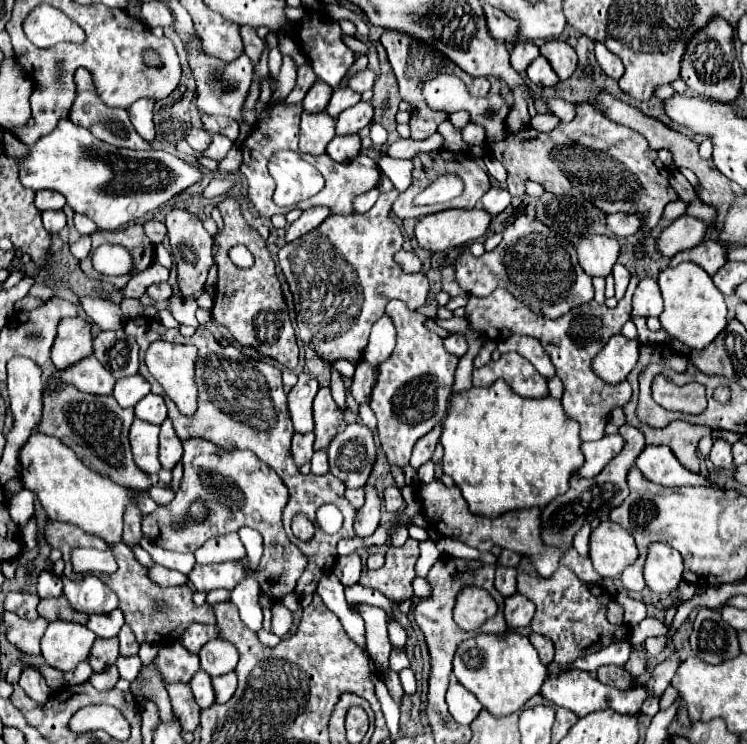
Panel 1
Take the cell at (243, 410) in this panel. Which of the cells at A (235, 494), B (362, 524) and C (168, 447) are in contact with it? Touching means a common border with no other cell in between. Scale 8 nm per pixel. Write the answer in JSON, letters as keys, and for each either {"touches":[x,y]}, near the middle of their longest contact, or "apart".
{"A":{"touches":[255,455]},"B":{"touches":[353,524]},"C":{"touches":[174,429]}}

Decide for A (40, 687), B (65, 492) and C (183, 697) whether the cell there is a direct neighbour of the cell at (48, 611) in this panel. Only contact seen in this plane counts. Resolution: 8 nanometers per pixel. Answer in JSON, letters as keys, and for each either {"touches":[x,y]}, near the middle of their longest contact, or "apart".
{"A":"apart","B":"apart","C":"apart"}

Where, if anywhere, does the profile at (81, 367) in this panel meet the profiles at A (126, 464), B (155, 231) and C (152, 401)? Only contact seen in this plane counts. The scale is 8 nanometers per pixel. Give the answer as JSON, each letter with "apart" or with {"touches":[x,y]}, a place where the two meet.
{"A":{"touches":[83,391]},"B":"apart","C":"apart"}

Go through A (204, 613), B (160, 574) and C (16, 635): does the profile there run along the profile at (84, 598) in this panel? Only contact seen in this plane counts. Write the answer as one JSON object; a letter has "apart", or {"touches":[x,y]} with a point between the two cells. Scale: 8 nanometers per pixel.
{"A":{"touches":[113,591]},"B":"apart","C":"apart"}

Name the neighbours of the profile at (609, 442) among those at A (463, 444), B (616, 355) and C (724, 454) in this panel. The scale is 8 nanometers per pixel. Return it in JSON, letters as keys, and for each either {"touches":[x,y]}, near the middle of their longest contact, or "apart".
{"A":{"touches":[583,457]},"B":"apart","C":"apart"}

